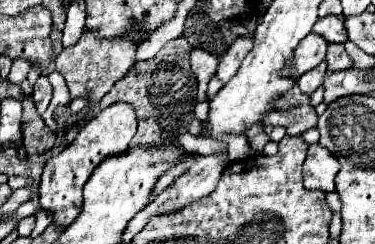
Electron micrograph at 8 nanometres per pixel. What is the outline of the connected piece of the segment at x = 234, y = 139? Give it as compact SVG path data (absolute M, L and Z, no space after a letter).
M222 136L220 142L226 142L228 144L228 158L230 162L236 162L236 160L244 160L250 156L250 144L244 136Z

